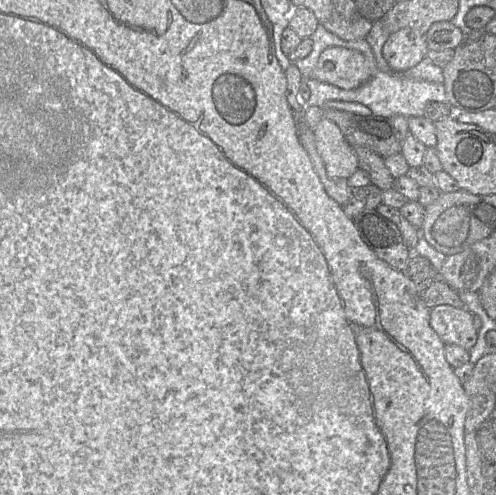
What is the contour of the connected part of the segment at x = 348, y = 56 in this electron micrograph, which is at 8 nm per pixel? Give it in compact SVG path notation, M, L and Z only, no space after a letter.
M328 47L319 56L309 79L351 90L366 83L370 68L364 55L345 47Z

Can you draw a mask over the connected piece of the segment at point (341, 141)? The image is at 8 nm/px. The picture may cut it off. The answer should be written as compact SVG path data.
M322 118L313 129L316 148L330 178L348 180L358 169L355 149L334 122Z

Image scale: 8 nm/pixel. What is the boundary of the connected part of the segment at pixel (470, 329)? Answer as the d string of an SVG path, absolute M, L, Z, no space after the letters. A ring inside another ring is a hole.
M436 306L430 310L430 324L445 345L454 344L469 351L478 340L473 315L466 309Z

